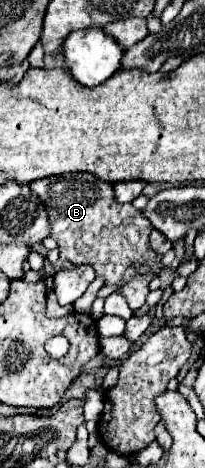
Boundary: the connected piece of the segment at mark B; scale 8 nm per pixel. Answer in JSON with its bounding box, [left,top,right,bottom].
[30,172,160,310]

